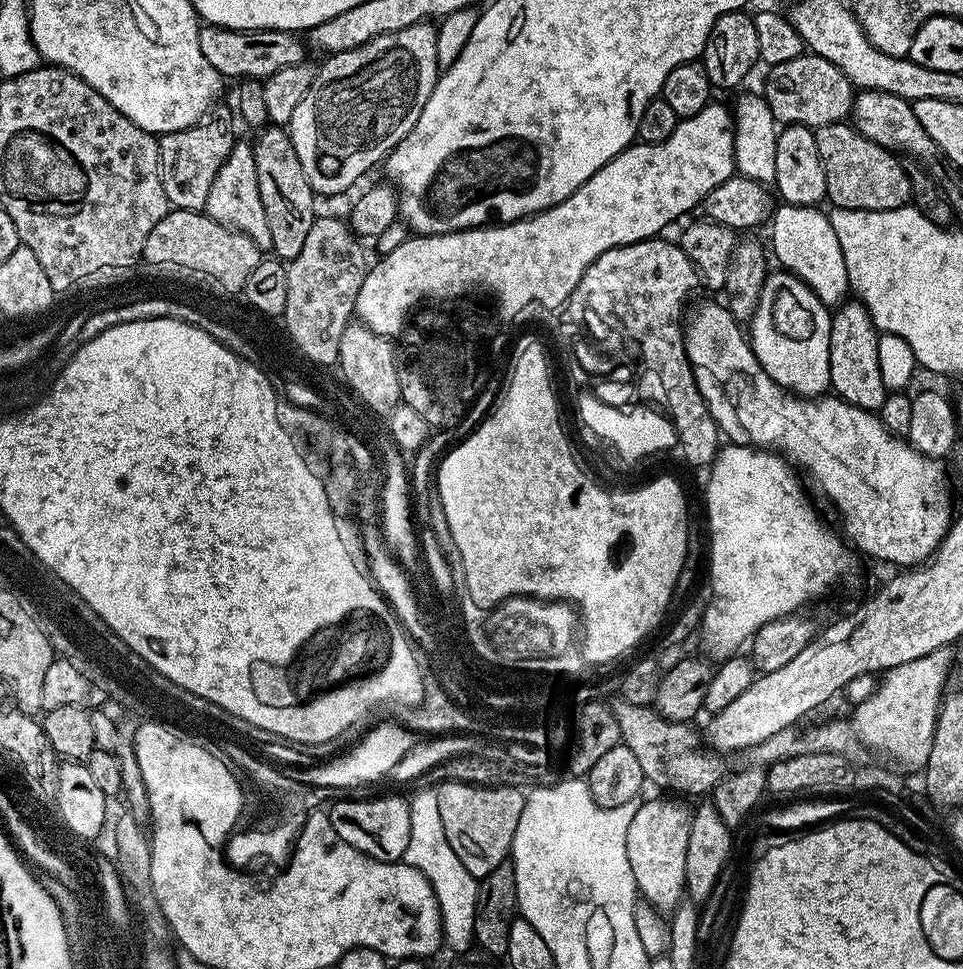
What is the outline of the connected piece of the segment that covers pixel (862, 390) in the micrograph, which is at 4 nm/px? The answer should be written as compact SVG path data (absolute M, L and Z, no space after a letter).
M852 298L832 312L830 330L830 388L839 399L867 412L879 413L889 390L884 387L879 370L879 340L874 322L859 300Z

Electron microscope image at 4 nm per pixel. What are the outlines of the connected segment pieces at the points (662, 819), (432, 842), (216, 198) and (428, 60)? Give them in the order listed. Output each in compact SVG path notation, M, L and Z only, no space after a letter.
M676 796L643 801L626 834L626 852L637 891L661 914L670 914L683 899L686 847L689 846L691 807Z
M422 788L416 797L408 800L410 810L410 842L406 846L403 863L418 870L428 879L438 898L438 910L442 918L444 944L456 952L464 952L474 944L474 910L478 906L477 877L462 866L458 854L454 854L450 841L446 839L446 829L442 827L442 817L438 810L436 788Z
M235 141L226 162L218 170L214 178L214 186L210 186L210 198L206 198L203 211L214 222L249 236L262 250L271 249L272 235L270 222L266 222L266 210L262 206L262 194L258 190L258 170L254 166L252 144Z
M431 23L411 24L386 36L370 38L352 50L331 53L328 61L317 67L310 90L306 90L286 125L294 154L298 154L302 170L306 170L313 193L336 196L346 191L414 130L414 122L418 122L438 79L435 42L436 28Z

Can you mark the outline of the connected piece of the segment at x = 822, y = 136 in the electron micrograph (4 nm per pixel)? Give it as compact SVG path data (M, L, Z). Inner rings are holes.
M851 123L827 124L815 129L818 154L826 170L827 199L838 208L850 210L894 210L903 208L912 199L910 178L897 153L870 142Z

